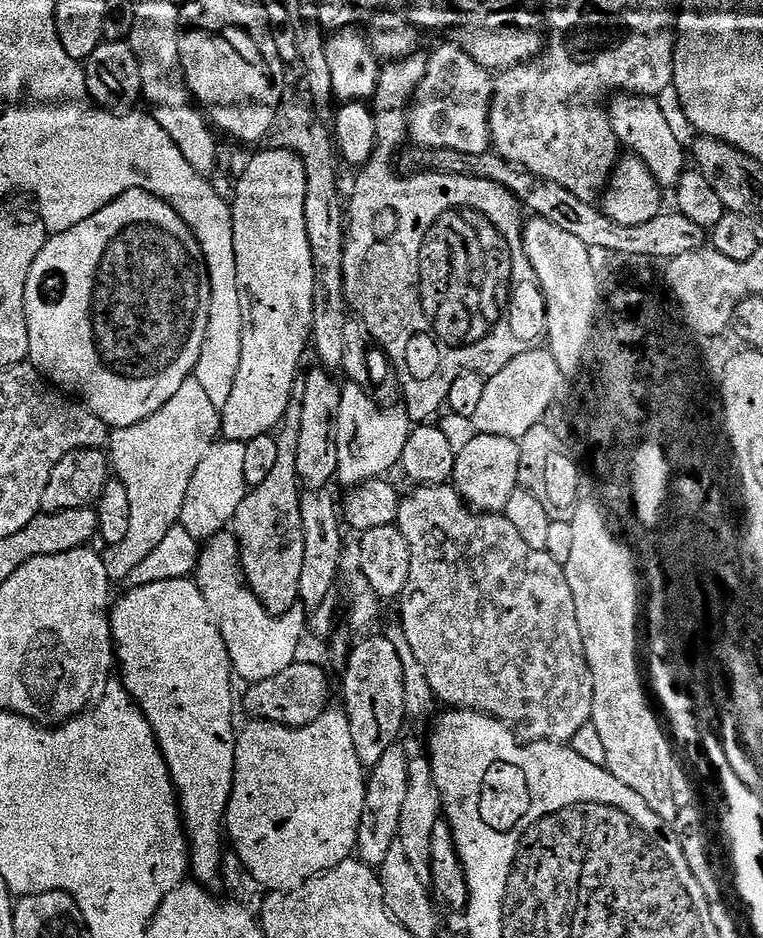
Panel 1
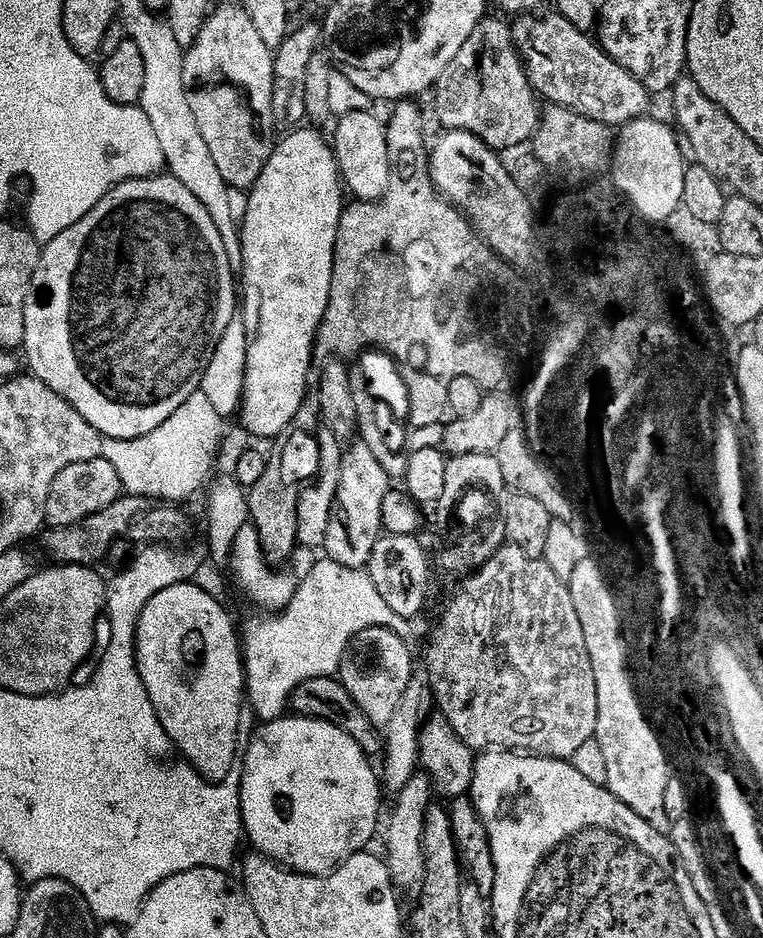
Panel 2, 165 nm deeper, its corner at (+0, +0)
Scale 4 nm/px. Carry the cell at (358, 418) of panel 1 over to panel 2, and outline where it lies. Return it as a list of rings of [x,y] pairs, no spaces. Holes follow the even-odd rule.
[[[363,442],[353,443],[344,453],[342,478],[338,478],[336,506],[332,510],[330,526],[326,530],[326,542],[323,551],[327,559],[342,566],[367,569],[370,554],[380,541],[383,524],[383,499],[390,491],[388,471],[370,454],[370,446]]]

